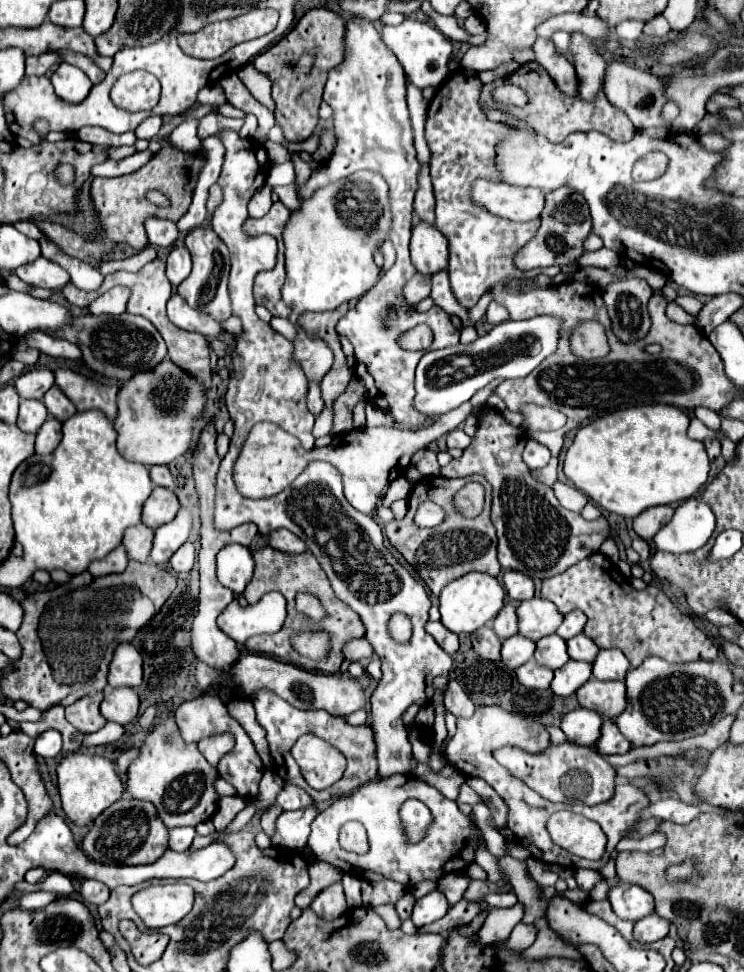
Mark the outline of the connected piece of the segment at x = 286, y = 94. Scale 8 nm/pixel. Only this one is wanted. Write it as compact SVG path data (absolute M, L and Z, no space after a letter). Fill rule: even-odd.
M326 8L306 12L300 22L272 48L254 58L254 68L272 80L272 100L276 102L276 122L288 142L306 140L318 126L318 106L328 72L346 58L346 20Z

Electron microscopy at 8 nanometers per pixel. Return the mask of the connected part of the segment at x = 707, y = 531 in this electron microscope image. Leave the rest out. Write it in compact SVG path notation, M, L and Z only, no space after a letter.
M698 496L682 502L672 520L654 536L654 544L664 552L694 552L702 548L714 532L714 512Z

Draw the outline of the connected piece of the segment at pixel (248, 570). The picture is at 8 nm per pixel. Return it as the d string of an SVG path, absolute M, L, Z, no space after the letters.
M228 544L218 552L218 580L240 596L254 572L254 560L246 546Z

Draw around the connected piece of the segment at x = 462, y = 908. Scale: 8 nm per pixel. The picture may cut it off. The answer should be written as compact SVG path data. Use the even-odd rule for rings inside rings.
M460 900L458 904L454 904L448 914L430 926L430 932L442 932L446 928L454 928L454 926L462 926L468 924L474 916L482 914L482 912L490 912L490 906L485 901L469 902L467 900Z

